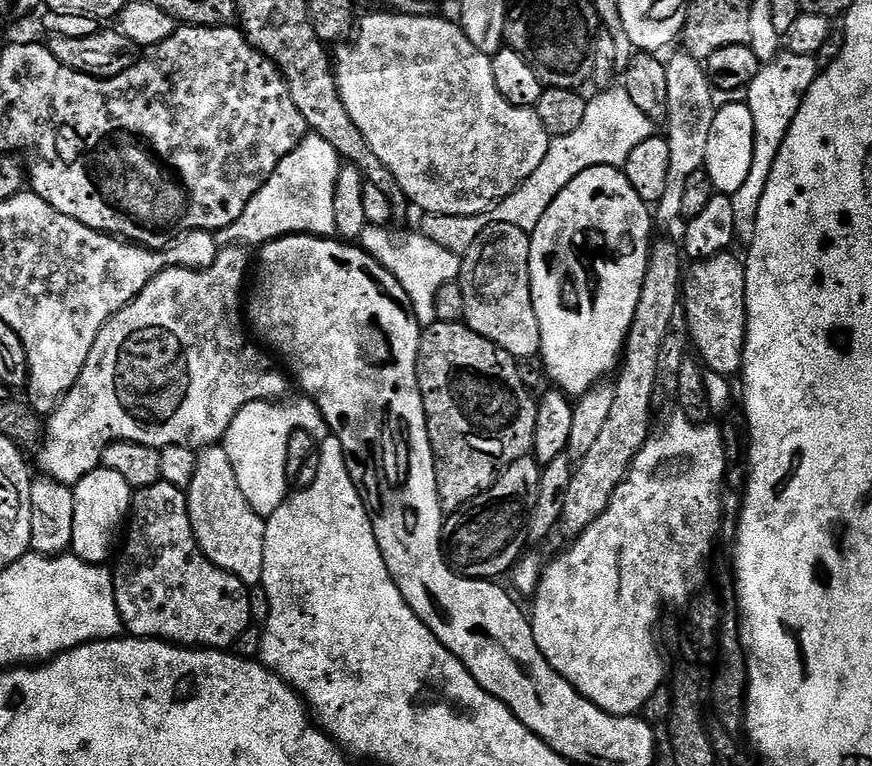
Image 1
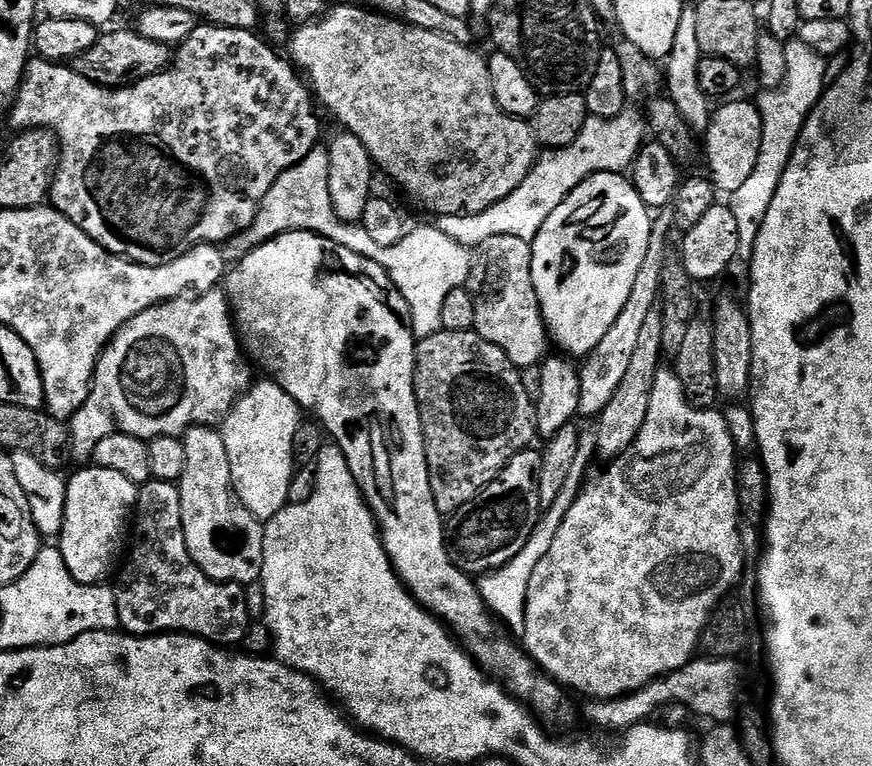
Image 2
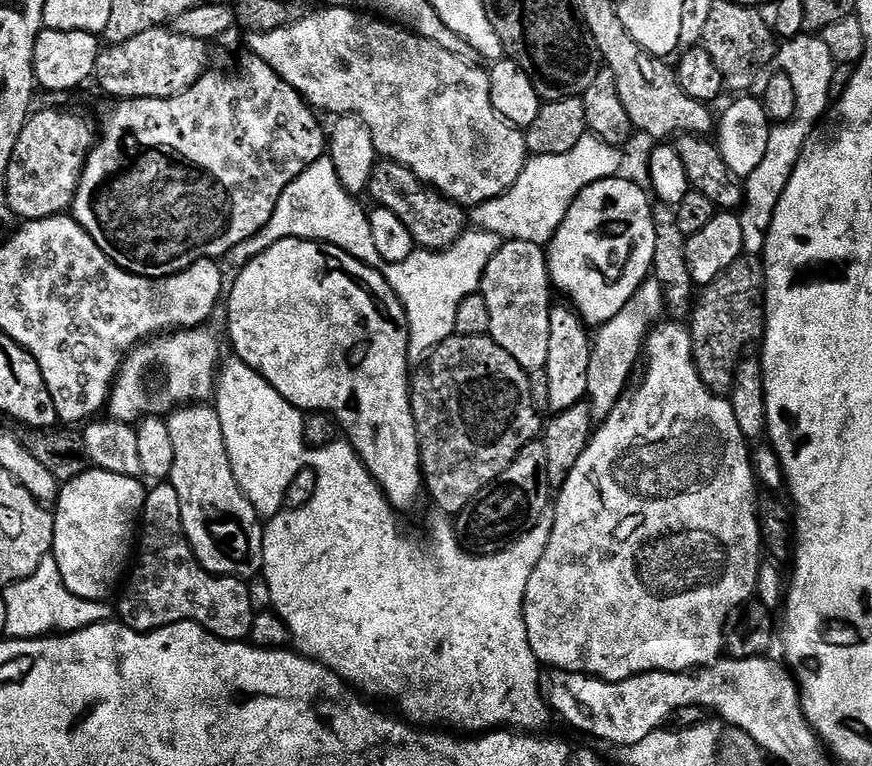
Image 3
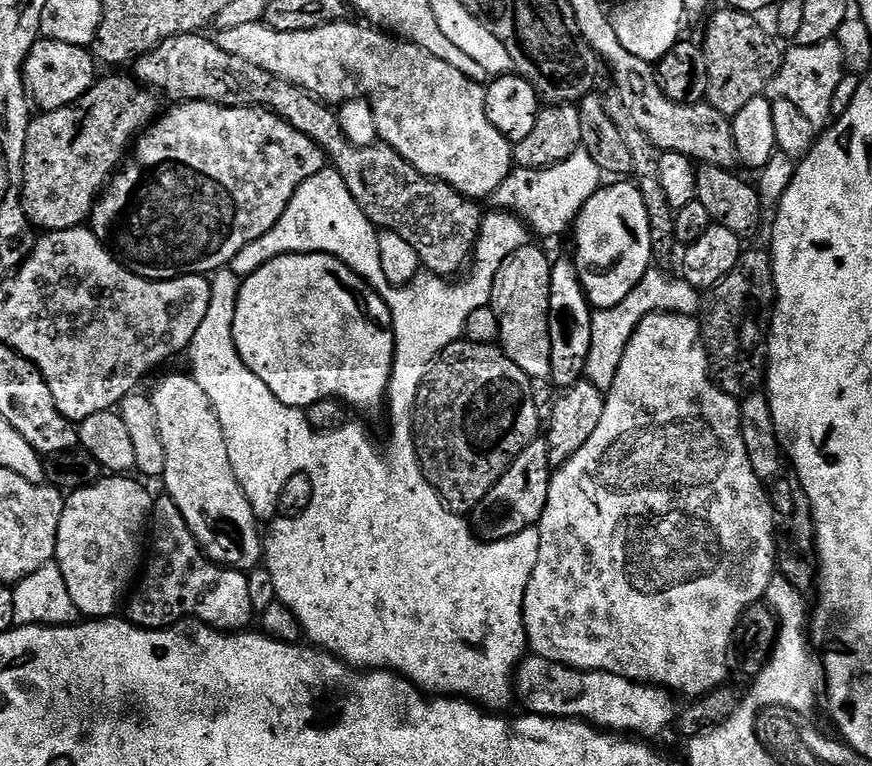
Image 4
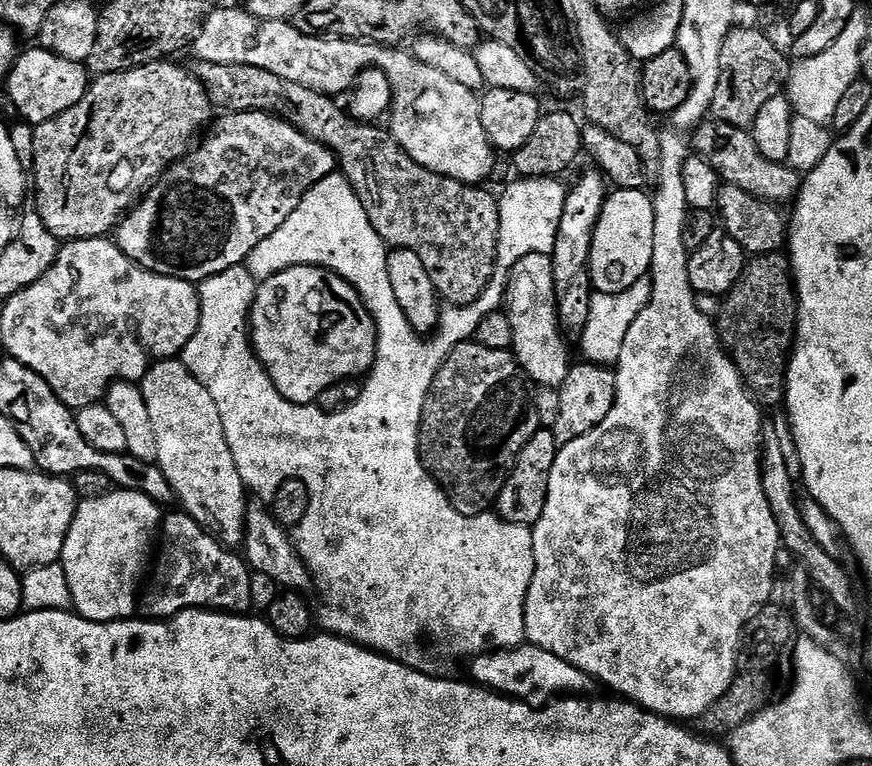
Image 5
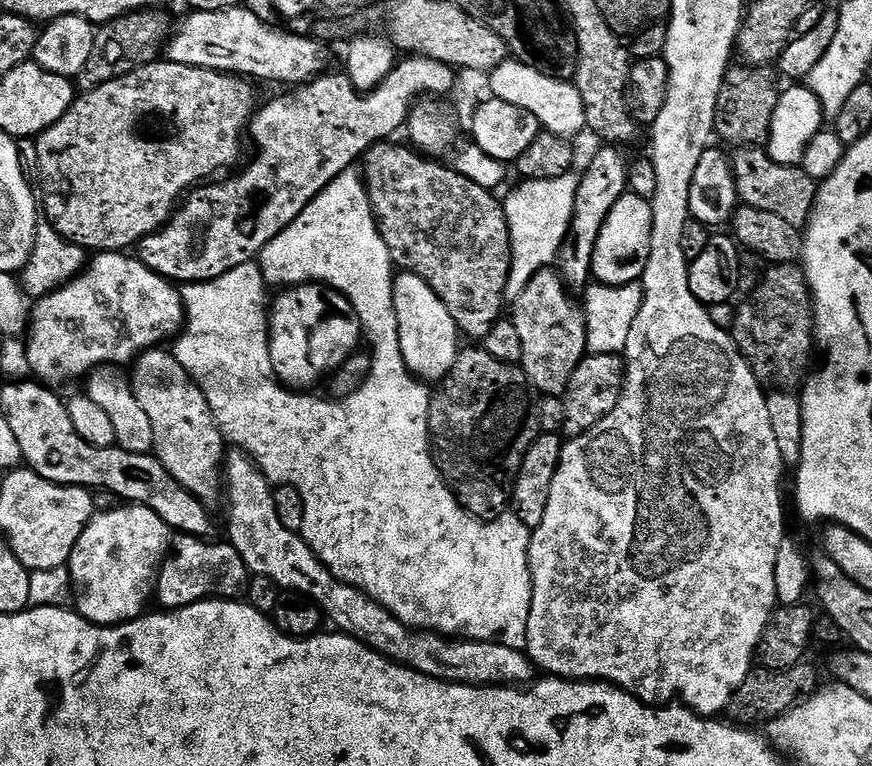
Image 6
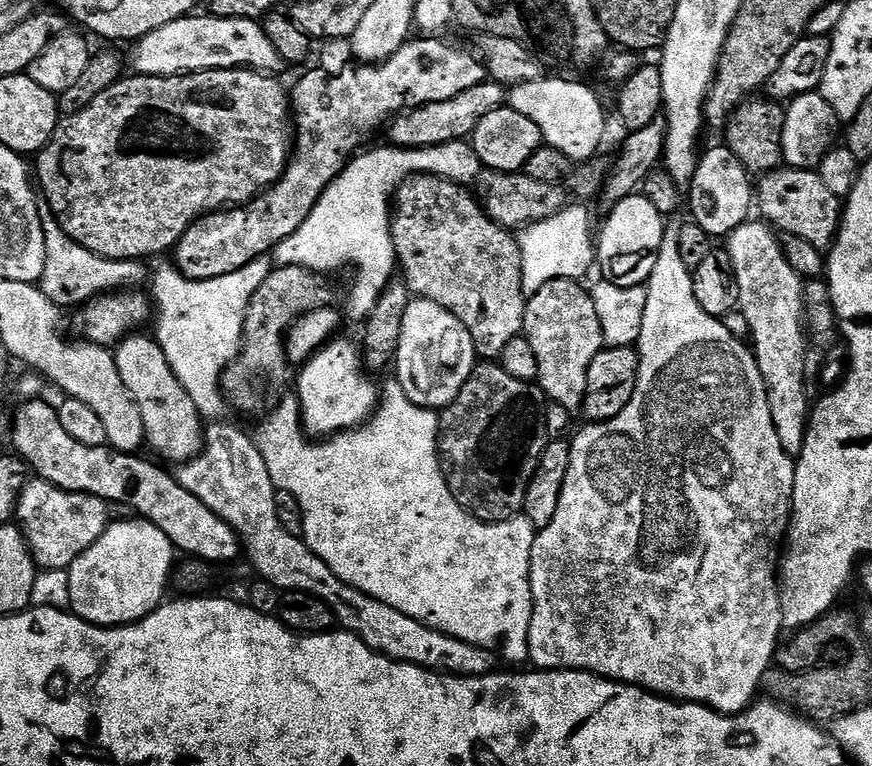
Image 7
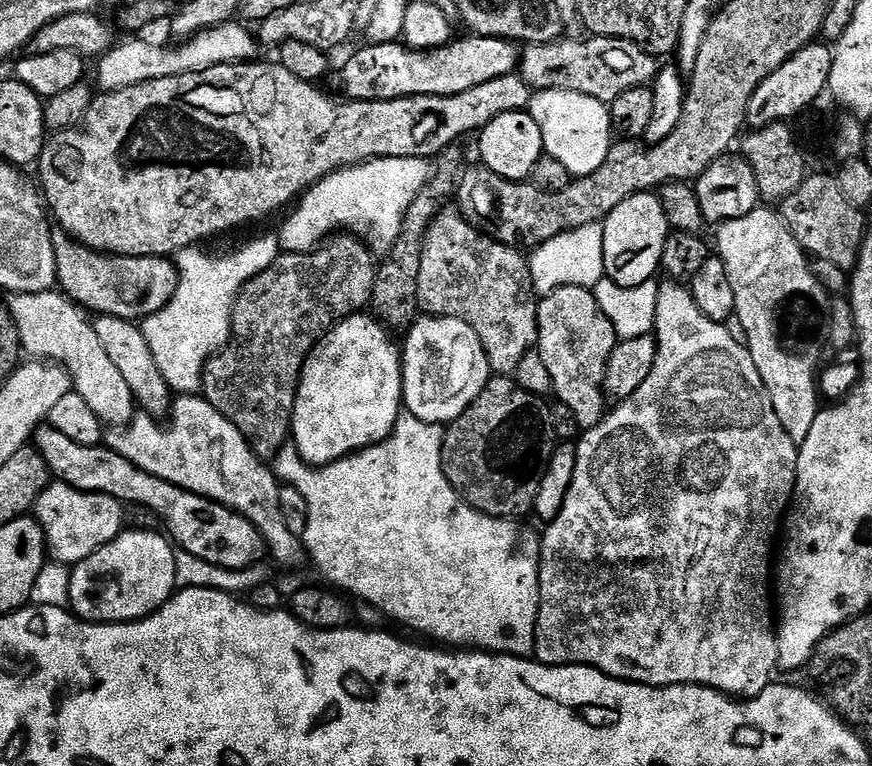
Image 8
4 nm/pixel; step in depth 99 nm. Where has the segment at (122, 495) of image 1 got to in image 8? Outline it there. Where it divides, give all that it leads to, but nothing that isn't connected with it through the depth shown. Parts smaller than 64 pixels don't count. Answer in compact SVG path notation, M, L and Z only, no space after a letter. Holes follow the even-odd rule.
M125 530L121 532L120 535L115 536L109 544L102 546L98 550L94 550L94 554L90 554L90 558L78 562L72 568L72 577L70 578L71 611L79 616L81 620L87 620L89 624L131 624L134 620L145 620L147 616L151 616L153 612L157 612L157 610L177 591L176 553L177 549L174 547L171 539L169 539L167 535L161 534L159 531Z

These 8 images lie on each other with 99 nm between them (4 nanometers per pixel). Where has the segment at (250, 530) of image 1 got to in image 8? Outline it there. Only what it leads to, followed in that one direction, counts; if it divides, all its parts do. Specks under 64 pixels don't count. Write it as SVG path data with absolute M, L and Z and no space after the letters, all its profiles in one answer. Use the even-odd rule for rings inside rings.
M97 315L94 323L98 342L102 342L106 355L114 361L114 367L122 373L122 378L126 378L139 411L153 418L160 418L160 415L163 417L172 407L174 393L169 388L166 378L162 378L162 370L158 370L158 364L150 354L150 346L146 343L143 327L130 320L102 315Z

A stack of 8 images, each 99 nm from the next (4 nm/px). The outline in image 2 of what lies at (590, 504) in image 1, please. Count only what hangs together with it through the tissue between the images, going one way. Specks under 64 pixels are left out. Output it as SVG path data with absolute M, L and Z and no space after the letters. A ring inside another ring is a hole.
M653 310L646 317L642 330L639 331L638 346L631 357L630 367L623 376L618 390L598 417L600 425L596 428L596 448L607 458L615 458L623 454L638 438L638 430L642 430L642 422L646 422L646 414L650 411L650 394L654 394L654 382L662 367L662 318L660 310Z

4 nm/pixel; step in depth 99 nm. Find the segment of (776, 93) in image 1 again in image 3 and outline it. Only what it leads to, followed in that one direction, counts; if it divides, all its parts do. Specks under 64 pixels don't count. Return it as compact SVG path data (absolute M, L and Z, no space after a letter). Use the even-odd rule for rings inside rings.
M801 34L792 40L783 41L776 53L775 63L780 64L779 71L788 76L790 82L794 82L796 115L788 123L776 124L772 128L770 142L766 142L766 155L758 165L758 170L754 170L754 174L750 174L742 184L744 203L738 215L742 222L744 255L759 258L764 254L770 222L774 222L774 210L778 210L778 202L782 202L782 190L786 190L786 182L790 182L794 166L798 166L802 146L806 146L810 134L829 111L830 78L834 78L837 65L826 42L816 34Z

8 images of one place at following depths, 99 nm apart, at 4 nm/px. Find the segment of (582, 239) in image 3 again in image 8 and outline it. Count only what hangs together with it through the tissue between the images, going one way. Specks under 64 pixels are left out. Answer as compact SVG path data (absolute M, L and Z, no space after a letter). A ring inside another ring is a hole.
M639 192L622 202L622 206L614 206L611 214L602 222L604 225L604 275L620 287L638 287L651 281L661 271L660 259L666 246L670 227L659 195L652 192Z

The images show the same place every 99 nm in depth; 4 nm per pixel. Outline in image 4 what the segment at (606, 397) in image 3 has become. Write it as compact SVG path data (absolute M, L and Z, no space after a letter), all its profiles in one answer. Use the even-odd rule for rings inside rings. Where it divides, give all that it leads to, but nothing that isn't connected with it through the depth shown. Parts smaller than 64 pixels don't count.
M661 267L648 268L637 286L617 306L597 309L592 315L591 346L587 359L585 379L594 386L607 392L617 377L618 367L622 364L626 346L636 333L637 326L654 312L674 312L680 316L697 317L703 311L703 295L697 288L690 286L683 278L670 280Z

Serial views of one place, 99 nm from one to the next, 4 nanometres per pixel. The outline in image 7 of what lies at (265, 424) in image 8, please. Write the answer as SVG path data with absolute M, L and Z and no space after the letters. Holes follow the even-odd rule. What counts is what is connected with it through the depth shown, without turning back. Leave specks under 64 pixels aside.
M289 262L281 268L273 267L266 282L254 290L254 298L246 306L246 318L244 319L244 345L240 347L240 353L228 364L223 376L220 377L220 389L224 391L224 399L229 409L237 408L240 412L265 411L264 403L268 400L268 392L260 388L263 384L280 384L288 376L290 365L288 356L284 353L284 341L288 331L292 329L296 319L305 316L307 312L313 312L319 308L327 308L333 303L332 288L328 285L327 275L312 272L309 268L303 268L301 264Z

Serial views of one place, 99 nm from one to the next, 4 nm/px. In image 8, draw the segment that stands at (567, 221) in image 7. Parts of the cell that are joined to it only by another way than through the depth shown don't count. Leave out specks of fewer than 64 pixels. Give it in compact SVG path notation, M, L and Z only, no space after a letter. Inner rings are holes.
M604 225L582 226L573 232L563 232L539 244L531 253L528 269L537 293L547 294L562 286L578 286L592 290L604 275Z

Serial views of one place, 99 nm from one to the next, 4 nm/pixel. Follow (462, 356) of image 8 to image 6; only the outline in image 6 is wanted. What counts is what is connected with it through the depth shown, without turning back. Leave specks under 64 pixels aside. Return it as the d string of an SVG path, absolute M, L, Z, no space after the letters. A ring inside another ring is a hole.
M400 272L393 279L394 310L398 318L398 338L402 346L402 358L412 375L425 382L439 382L450 374L454 362L462 351L462 333L456 327L450 310L413 272Z

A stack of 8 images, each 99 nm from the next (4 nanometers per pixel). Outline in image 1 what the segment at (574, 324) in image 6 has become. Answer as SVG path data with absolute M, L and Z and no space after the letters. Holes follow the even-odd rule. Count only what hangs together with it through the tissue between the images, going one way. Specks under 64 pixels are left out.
M491 224L486 226L486 230L482 230L482 234L478 234L478 238L470 246L468 252L463 253L462 263L460 266L460 275L458 283L462 290L462 298L464 299L464 318L463 323L467 324L470 330L474 330L478 334L482 334L482 338L486 338L490 342L494 342L502 350L506 350L514 357L535 356L540 351L540 331L538 330L538 314L534 314L534 302L532 301L532 291L530 290L530 242L531 235L522 230L518 230L518 226L510 226L509 224Z

